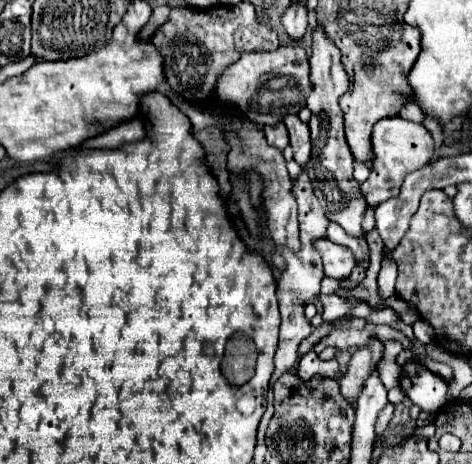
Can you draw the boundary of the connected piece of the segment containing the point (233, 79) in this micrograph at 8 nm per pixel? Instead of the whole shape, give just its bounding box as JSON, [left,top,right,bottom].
[216,44,312,126]

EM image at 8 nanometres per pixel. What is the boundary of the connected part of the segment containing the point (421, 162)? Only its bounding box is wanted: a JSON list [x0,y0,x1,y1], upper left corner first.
[360,116,434,206]

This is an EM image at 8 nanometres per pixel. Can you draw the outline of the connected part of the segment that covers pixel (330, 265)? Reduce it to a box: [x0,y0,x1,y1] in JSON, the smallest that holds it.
[314,240,356,280]

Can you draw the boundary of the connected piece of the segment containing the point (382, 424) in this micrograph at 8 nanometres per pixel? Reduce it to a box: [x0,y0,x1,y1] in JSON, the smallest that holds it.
[376,402,394,434]

